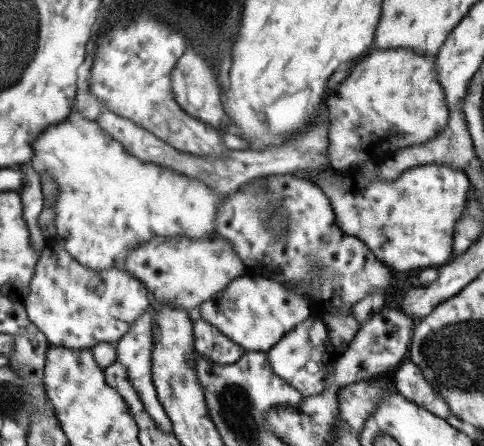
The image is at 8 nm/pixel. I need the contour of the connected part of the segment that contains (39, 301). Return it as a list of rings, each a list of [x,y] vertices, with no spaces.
[[[57,242],[43,247],[29,287],[28,296],[23,302],[28,320],[44,333],[49,344],[70,350],[90,350],[100,342],[116,344],[128,332],[130,325],[151,308],[152,294],[138,278],[118,266],[107,269],[88,268],[72,259]]]

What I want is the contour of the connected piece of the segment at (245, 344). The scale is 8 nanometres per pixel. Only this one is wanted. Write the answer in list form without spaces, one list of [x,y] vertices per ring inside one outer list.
[[[245,274],[234,278],[222,292],[199,305],[201,318],[218,327],[247,351],[268,352],[284,335],[312,316],[309,301],[284,288],[282,283]]]

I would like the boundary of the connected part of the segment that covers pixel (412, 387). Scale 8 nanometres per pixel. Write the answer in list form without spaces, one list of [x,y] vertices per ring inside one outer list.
[[[408,359],[394,371],[393,386],[404,398],[440,418],[447,419],[453,415],[448,401],[440,393],[436,393],[434,385],[424,377],[418,366]]]

